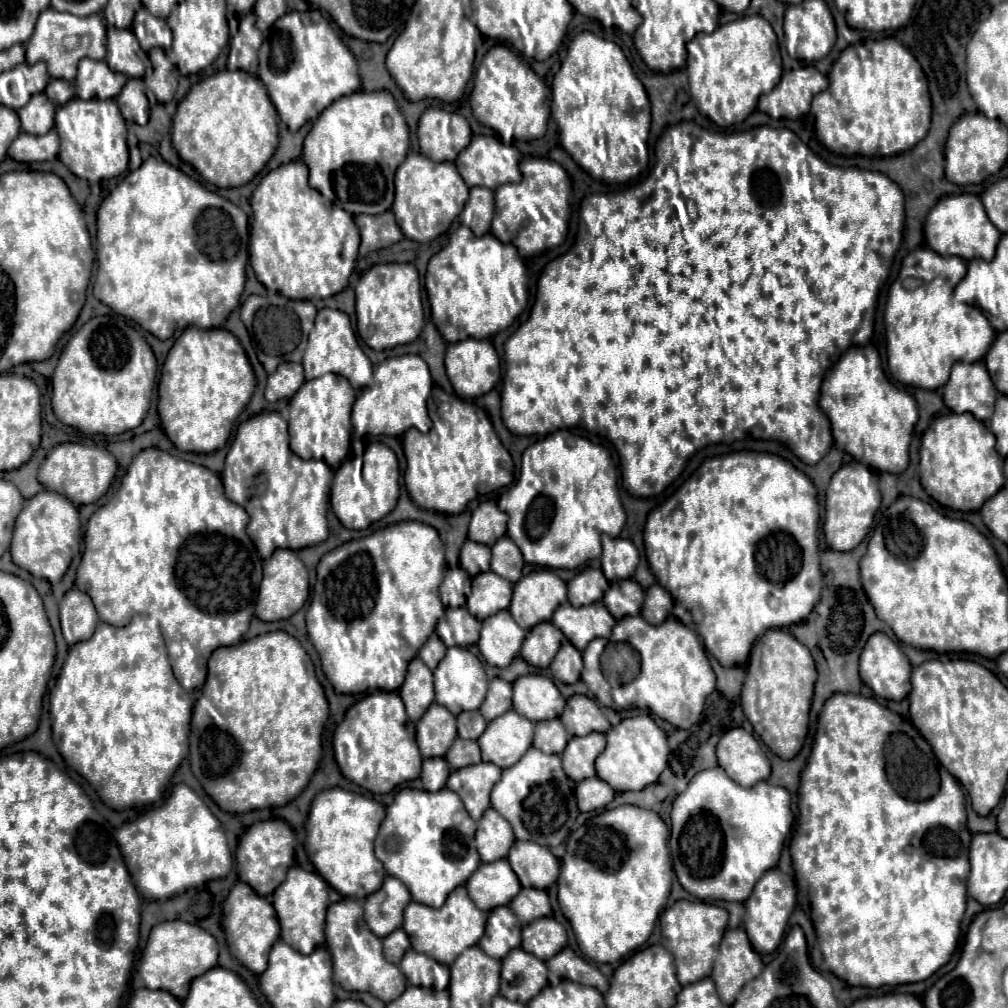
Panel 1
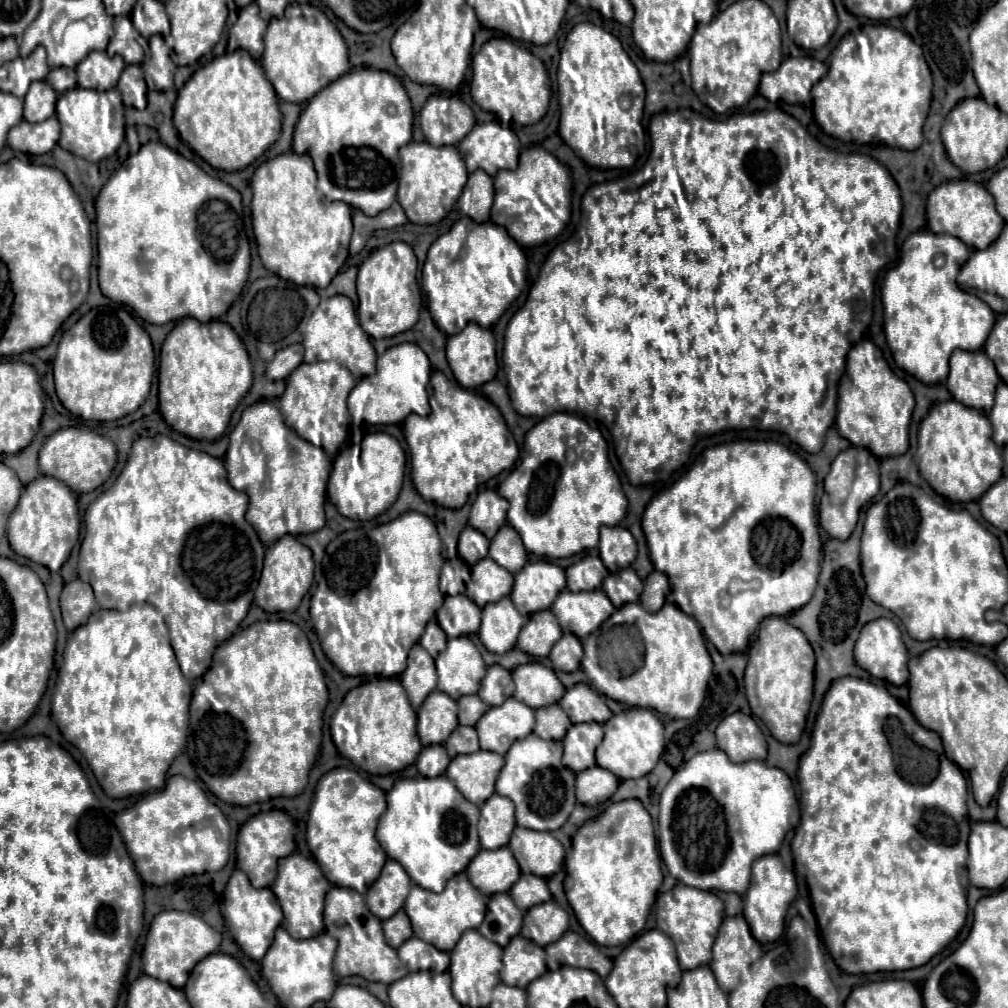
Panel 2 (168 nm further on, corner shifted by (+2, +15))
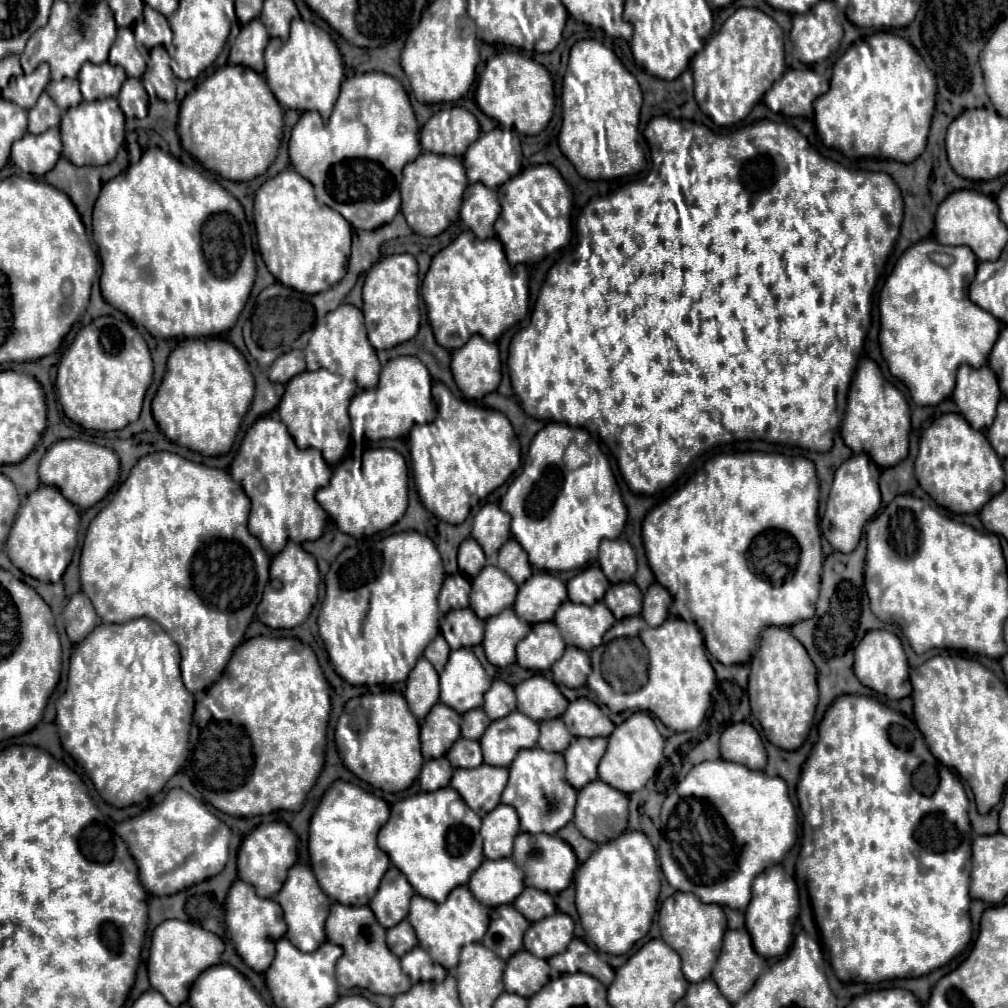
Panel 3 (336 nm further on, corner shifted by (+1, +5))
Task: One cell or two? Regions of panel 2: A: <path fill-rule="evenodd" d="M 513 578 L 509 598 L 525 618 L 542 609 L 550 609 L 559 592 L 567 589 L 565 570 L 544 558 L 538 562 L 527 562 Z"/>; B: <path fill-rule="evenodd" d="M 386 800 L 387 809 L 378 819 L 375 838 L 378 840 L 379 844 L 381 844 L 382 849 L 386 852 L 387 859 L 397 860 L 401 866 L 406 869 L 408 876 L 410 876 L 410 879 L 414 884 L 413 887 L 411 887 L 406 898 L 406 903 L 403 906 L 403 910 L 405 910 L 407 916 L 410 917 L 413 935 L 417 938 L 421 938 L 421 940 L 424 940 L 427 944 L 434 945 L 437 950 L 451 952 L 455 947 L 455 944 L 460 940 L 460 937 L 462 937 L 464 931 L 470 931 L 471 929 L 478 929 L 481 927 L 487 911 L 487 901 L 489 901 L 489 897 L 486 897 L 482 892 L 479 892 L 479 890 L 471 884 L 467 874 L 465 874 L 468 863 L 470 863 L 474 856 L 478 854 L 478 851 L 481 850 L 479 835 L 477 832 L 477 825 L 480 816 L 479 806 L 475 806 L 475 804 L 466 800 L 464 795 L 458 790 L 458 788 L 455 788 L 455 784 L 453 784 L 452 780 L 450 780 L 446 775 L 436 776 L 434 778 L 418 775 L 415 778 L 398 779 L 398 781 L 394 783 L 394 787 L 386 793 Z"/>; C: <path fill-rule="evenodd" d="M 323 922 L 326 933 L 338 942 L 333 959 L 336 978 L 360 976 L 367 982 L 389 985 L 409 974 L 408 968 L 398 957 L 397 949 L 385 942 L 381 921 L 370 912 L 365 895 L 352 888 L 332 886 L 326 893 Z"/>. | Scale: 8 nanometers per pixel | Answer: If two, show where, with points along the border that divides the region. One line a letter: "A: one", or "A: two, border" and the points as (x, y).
A: one
B: two, border (464, 872), (459, 871), (454, 874), (446, 882), (442, 890), (438, 892), (414, 884)
C: one

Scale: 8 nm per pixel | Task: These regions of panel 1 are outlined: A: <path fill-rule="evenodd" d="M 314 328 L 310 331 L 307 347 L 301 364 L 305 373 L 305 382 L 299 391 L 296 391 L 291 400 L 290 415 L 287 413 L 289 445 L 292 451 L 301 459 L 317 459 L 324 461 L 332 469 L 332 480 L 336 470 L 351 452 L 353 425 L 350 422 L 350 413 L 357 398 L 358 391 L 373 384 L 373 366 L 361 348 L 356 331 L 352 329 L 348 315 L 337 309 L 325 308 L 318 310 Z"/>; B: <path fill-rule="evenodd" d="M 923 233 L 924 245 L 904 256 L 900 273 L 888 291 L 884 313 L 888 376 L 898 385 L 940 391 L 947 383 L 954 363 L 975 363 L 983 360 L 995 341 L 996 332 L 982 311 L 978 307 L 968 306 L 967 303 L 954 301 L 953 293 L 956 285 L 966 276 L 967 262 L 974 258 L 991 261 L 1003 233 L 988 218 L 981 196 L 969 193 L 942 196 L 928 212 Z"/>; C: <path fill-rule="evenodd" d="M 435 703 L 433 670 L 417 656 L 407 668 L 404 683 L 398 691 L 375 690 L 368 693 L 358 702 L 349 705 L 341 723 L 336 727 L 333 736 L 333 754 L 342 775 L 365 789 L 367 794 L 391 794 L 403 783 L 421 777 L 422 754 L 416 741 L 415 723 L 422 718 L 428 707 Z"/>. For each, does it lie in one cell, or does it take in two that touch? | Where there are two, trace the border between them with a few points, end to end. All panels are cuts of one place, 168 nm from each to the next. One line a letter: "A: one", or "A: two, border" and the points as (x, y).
A: two, border (305, 380), (332, 372), (341, 374), (357, 391)
B: two, border (924, 245), (942, 255), (960, 256), (966, 262)
C: two, border (398, 691), (399, 697), (403, 702), (404, 711), (414, 724)

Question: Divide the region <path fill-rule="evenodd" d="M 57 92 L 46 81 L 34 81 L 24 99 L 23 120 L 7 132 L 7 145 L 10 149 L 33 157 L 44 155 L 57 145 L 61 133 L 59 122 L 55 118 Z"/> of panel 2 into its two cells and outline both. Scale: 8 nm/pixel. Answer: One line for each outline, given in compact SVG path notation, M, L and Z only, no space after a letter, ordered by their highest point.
M34 81L23 98L23 119L38 123L55 116L57 98L57 92L46 81Z
M55 116L38 123L30 123L23 119L7 132L6 146L28 157L47 154L58 143L61 133L58 123Z

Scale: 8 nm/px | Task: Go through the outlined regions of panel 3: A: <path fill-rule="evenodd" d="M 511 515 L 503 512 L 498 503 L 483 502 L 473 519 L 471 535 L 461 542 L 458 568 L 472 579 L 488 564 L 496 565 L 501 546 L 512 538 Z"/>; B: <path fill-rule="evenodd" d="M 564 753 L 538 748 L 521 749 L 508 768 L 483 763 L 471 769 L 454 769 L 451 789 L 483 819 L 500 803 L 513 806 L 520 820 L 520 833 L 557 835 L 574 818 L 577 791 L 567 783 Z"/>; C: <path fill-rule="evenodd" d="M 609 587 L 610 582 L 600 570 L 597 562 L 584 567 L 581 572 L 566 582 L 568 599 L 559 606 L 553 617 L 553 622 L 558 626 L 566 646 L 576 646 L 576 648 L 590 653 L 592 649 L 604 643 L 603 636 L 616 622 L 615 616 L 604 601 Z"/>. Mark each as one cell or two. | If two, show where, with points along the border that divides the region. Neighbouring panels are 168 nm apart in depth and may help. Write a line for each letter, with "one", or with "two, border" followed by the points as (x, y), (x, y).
A: two, border (470, 537), (481, 547), (488, 563)
B: two, border (508, 768), (507, 780), (500, 793), (500, 802)
C: two, border (567, 599), (587, 605), (595, 601), (603, 601)

